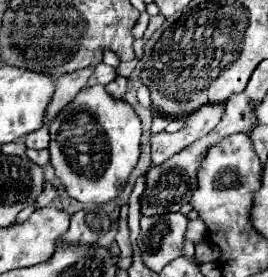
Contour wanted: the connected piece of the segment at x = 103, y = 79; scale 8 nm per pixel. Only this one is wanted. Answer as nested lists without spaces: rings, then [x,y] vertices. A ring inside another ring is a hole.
[[[98,63],[94,67],[94,73],[90,75],[90,79],[88,79],[88,83],[86,83],[84,89],[92,87],[92,85],[98,85],[98,83],[100,85],[108,85],[112,79],[116,79],[116,69],[110,67],[110,65],[106,65],[106,63]]]

